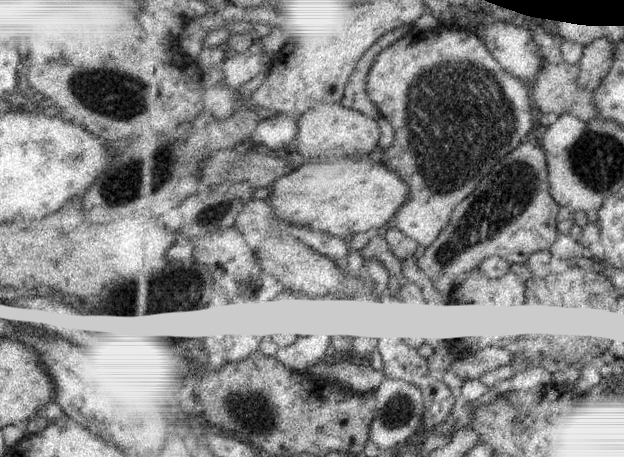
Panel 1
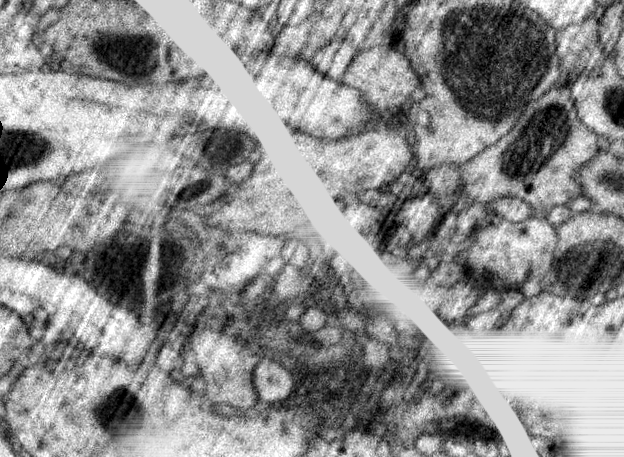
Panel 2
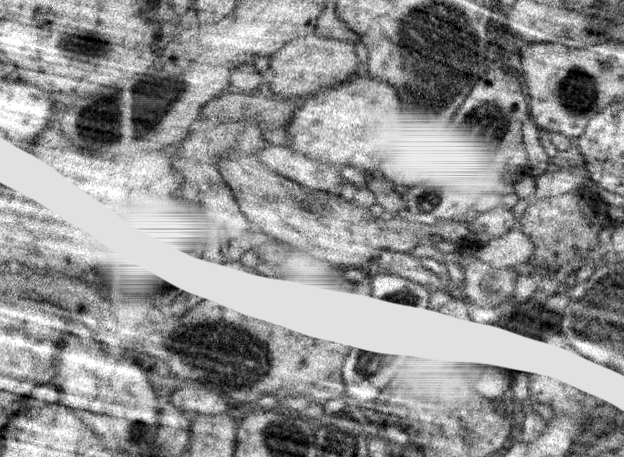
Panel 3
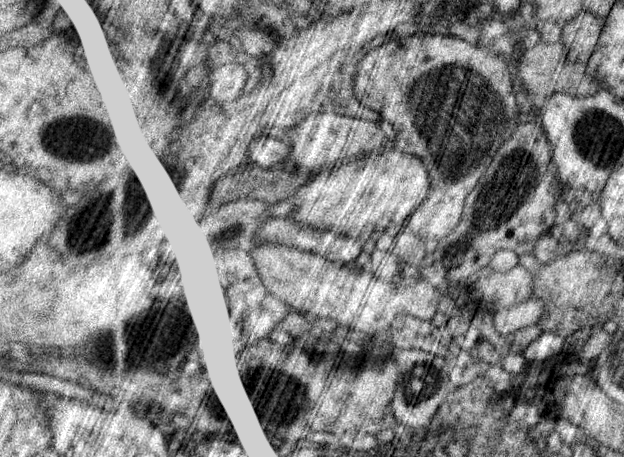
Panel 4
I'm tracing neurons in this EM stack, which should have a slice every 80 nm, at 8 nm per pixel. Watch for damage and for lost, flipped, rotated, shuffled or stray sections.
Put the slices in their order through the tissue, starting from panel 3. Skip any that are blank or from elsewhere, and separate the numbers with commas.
3, 4, 1, 2

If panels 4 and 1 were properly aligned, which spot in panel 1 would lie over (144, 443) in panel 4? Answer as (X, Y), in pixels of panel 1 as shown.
(150, 423)

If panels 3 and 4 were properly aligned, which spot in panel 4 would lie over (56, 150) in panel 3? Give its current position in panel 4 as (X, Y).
(43, 252)

